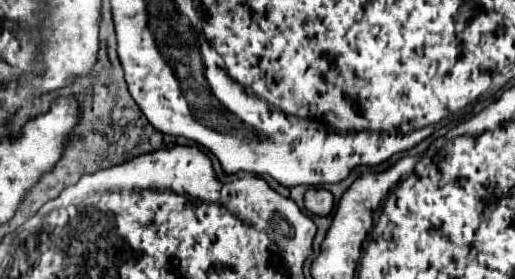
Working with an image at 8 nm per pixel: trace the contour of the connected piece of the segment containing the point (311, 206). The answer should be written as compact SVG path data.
M308 189L304 197L304 205L310 213L316 215L330 215L334 207L334 197L326 189Z

